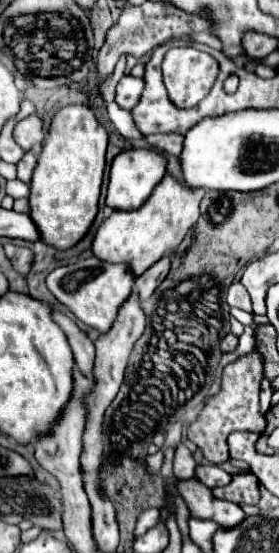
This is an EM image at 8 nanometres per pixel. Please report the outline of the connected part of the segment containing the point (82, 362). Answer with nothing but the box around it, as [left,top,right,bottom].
[50,306,94,374]

